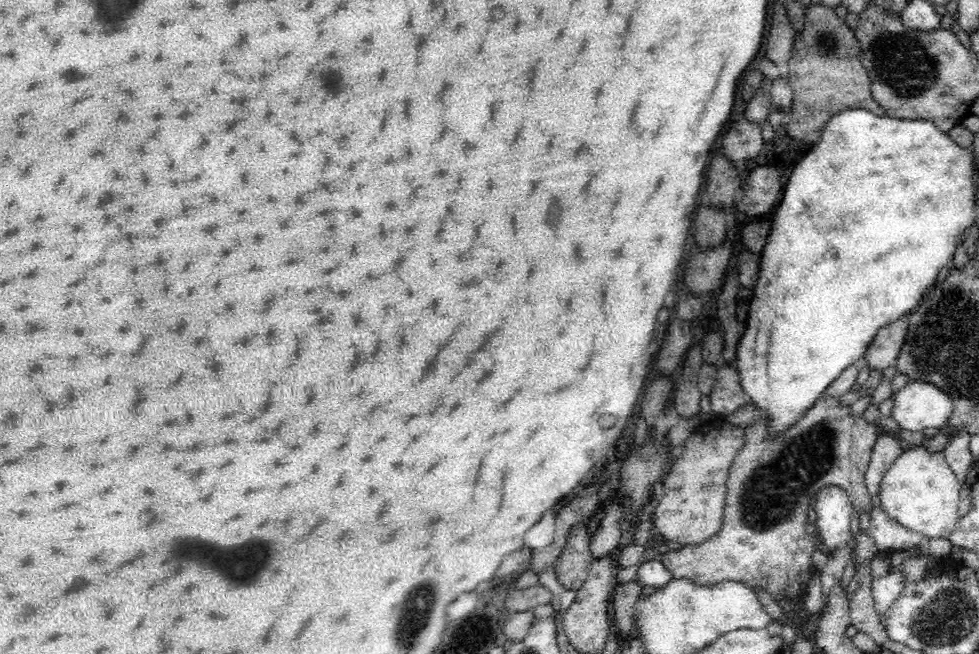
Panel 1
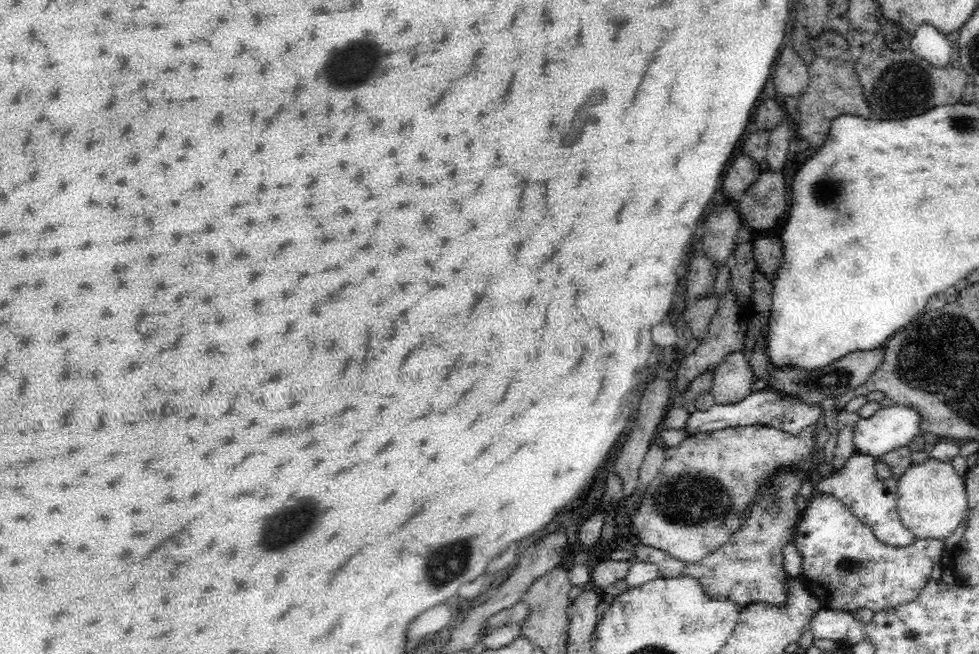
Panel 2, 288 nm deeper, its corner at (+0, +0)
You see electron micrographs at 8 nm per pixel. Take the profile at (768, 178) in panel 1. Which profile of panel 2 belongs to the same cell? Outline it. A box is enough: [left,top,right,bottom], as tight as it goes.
[738,172,788,230]

